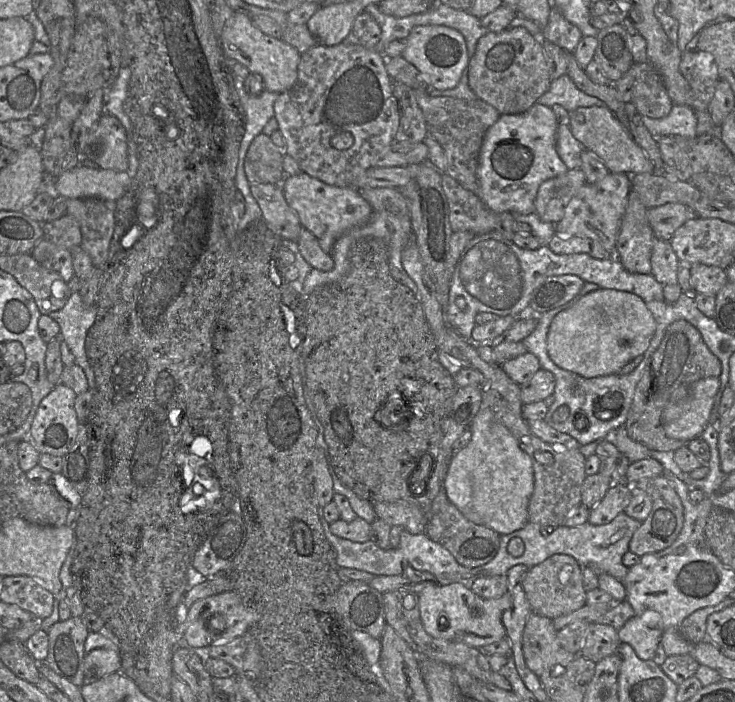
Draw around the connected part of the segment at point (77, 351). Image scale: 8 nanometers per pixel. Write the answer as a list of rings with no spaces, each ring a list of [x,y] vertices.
[[[74,291],[71,293],[68,301],[66,302],[63,308],[50,313],[48,316],[58,324],[58,339],[66,343],[69,347],[71,353],[74,356],[74,364],[79,366],[84,371],[89,388],[88,390],[93,389],[95,385],[94,375],[86,356],[85,342],[88,331],[93,325],[96,318],[96,306],[84,305],[79,292]]]

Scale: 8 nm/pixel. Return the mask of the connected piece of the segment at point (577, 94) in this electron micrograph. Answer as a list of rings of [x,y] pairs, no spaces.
[[[567,74],[551,81],[549,90],[537,102],[550,108],[557,104],[568,112],[581,107],[606,106],[602,100],[578,89]]]

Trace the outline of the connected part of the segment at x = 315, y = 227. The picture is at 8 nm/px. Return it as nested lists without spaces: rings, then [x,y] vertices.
[[[304,172],[285,176],[281,187],[287,203],[298,215],[302,227],[310,231],[321,248],[329,254],[338,238],[354,227],[365,225],[372,217],[373,210],[369,202],[352,187],[329,185]]]

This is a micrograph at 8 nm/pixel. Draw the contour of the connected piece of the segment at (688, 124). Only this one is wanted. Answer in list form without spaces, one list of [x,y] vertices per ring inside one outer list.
[[[673,105],[670,113],[661,119],[641,116],[647,130],[656,138],[663,136],[697,137],[697,119],[694,110],[685,105]]]

